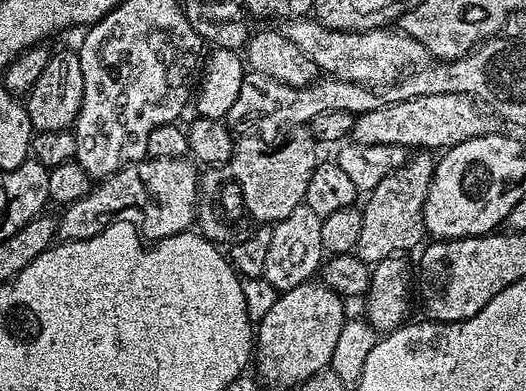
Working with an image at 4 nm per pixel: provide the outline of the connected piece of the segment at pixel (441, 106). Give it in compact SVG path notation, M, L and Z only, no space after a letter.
M440 93L406 101L389 101L382 103L375 111L360 114L354 120L351 137L360 145L403 145L409 151L444 151L467 139L483 137L494 132L494 118L488 112L481 112L485 111L474 98L458 93Z

